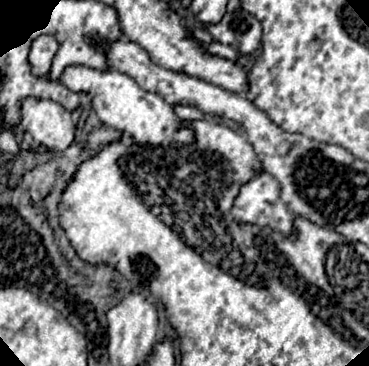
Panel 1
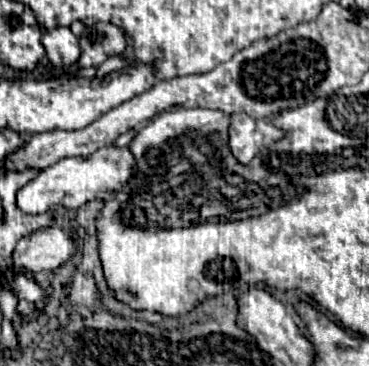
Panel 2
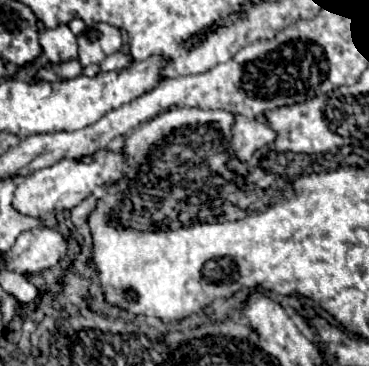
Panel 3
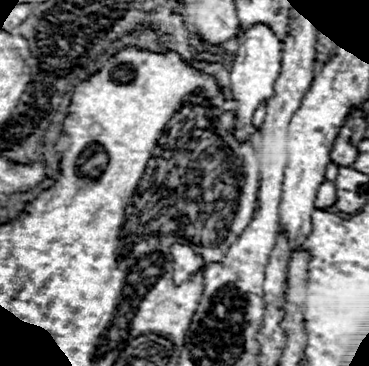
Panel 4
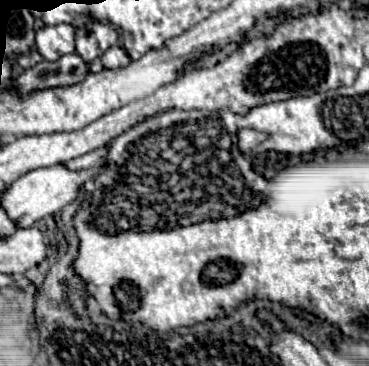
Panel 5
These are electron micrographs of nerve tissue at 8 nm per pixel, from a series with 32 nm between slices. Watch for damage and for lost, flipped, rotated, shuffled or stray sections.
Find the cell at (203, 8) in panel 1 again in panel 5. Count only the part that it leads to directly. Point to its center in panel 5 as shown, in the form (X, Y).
(52, 42)

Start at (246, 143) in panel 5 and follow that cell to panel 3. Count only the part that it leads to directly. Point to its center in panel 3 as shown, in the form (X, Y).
(248, 136)

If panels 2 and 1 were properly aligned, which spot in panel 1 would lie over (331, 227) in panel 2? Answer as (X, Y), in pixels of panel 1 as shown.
(245, 323)

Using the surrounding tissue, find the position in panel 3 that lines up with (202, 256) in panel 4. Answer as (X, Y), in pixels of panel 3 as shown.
(235, 128)

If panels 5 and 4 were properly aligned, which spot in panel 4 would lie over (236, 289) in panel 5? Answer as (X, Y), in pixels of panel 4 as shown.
(68, 166)

